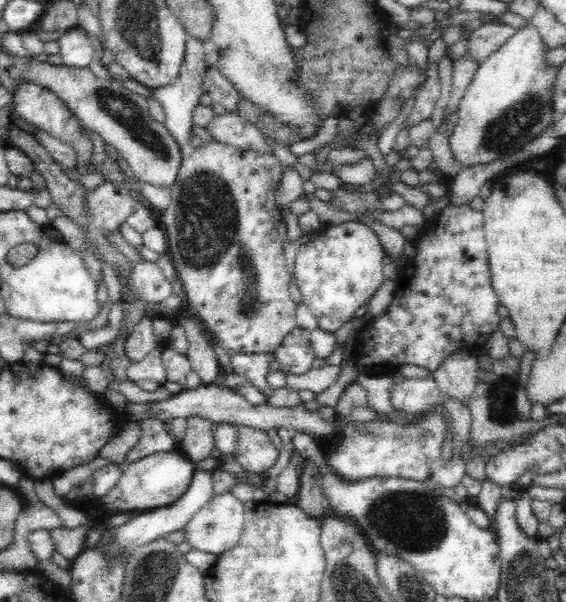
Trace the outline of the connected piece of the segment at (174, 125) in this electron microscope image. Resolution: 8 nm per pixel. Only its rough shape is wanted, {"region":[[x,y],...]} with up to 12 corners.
{"region":[[188,36],[177,80],[153,88],[164,124],[189,145],[208,71],[204,44]]}

